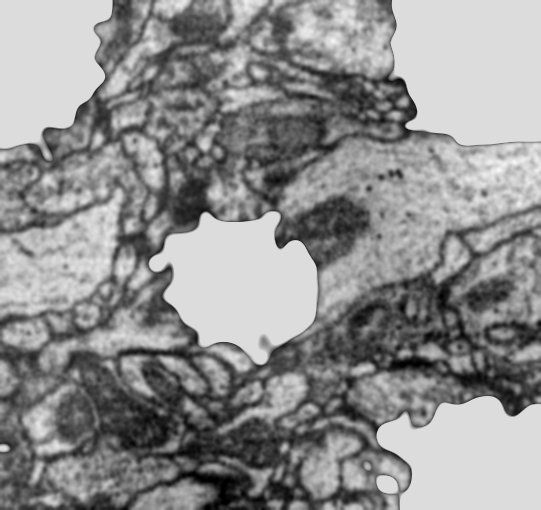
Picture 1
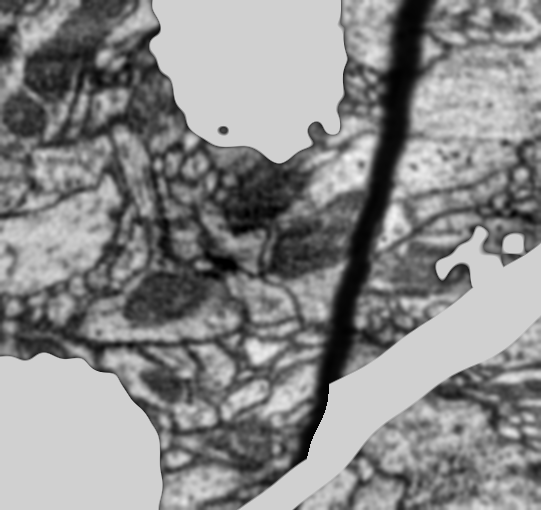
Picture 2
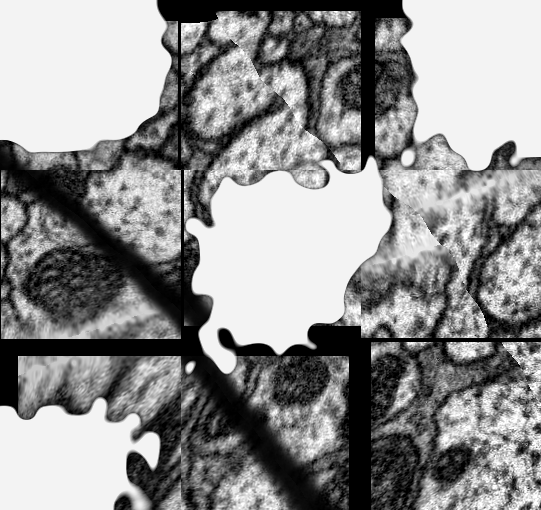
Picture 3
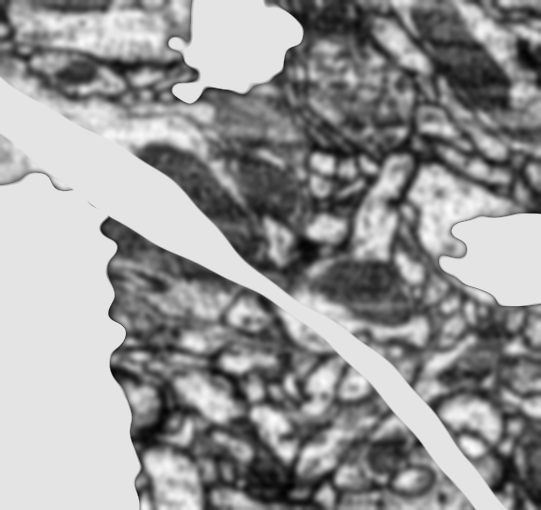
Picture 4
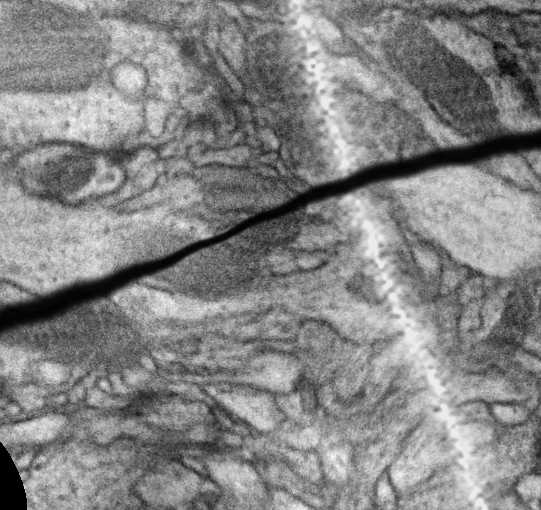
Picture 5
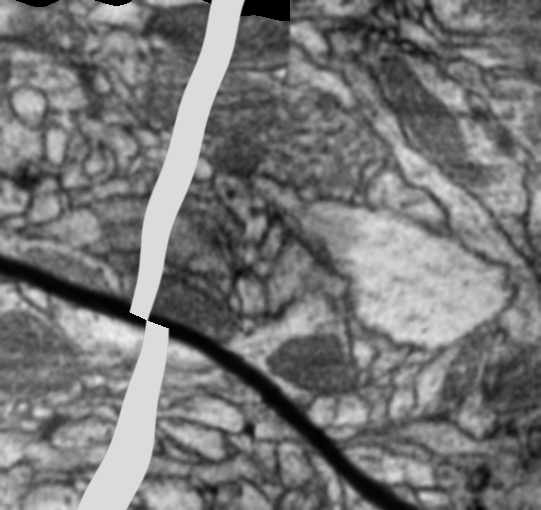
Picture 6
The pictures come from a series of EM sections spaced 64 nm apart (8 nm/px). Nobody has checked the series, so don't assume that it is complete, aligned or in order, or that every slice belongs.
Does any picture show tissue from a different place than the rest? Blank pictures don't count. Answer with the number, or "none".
3

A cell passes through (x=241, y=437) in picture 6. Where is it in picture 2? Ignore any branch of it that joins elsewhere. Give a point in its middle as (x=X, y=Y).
(x=255, y=391)

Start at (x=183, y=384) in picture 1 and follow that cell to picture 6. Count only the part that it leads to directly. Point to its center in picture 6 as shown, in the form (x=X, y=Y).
(x=353, y=411)

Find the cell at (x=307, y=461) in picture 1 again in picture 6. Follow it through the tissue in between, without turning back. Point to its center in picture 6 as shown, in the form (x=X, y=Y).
(x=177, y=496)

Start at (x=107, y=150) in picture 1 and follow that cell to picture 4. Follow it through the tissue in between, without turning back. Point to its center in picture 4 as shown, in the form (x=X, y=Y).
(x=475, y=167)

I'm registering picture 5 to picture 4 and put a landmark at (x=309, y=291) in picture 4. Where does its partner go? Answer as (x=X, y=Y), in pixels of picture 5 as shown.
(x=343, y=293)

